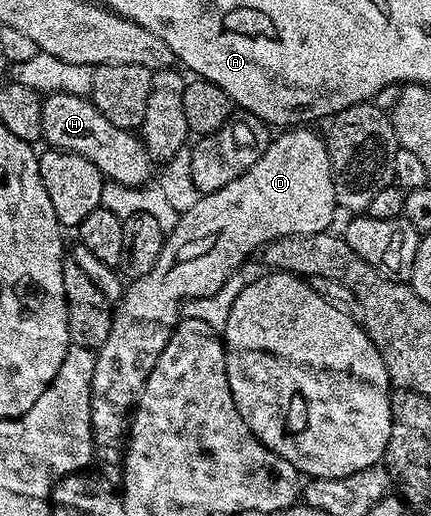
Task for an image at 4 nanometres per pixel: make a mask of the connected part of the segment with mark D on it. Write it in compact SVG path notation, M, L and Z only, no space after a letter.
M289 127L270 140L267 151L239 179L231 179L227 187L214 193L198 196L197 202L177 218L175 227L168 230L165 246L151 271L142 277L134 277L126 284L125 293L116 302L111 319L111 335L107 343L96 350L95 375L91 375L91 427L96 464L101 464L100 476L110 483L123 477L123 442L129 432L131 414L141 396L143 387L163 355L163 347L173 334L173 328L181 317L181 307L196 297L209 297L225 286L227 279L242 268L249 256L280 237L298 237L323 233L330 228L333 216L339 213L335 183L331 171L331 159L325 146L325 138L313 127Z

